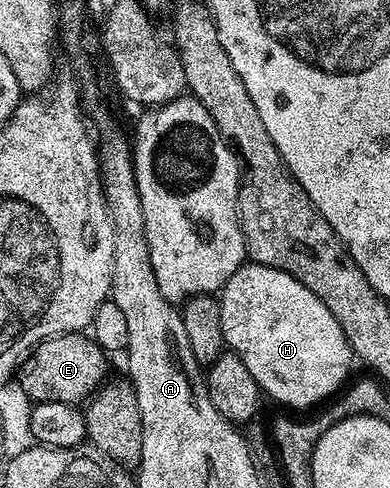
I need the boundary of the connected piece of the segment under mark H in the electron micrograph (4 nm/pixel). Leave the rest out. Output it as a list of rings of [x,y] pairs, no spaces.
[[[247,261],[222,287],[221,295],[223,342],[245,361],[245,369],[253,373],[253,381],[266,398],[268,395],[287,407],[314,408],[348,382],[347,370],[353,360],[349,341],[337,325],[337,317],[301,281],[284,271]]]

